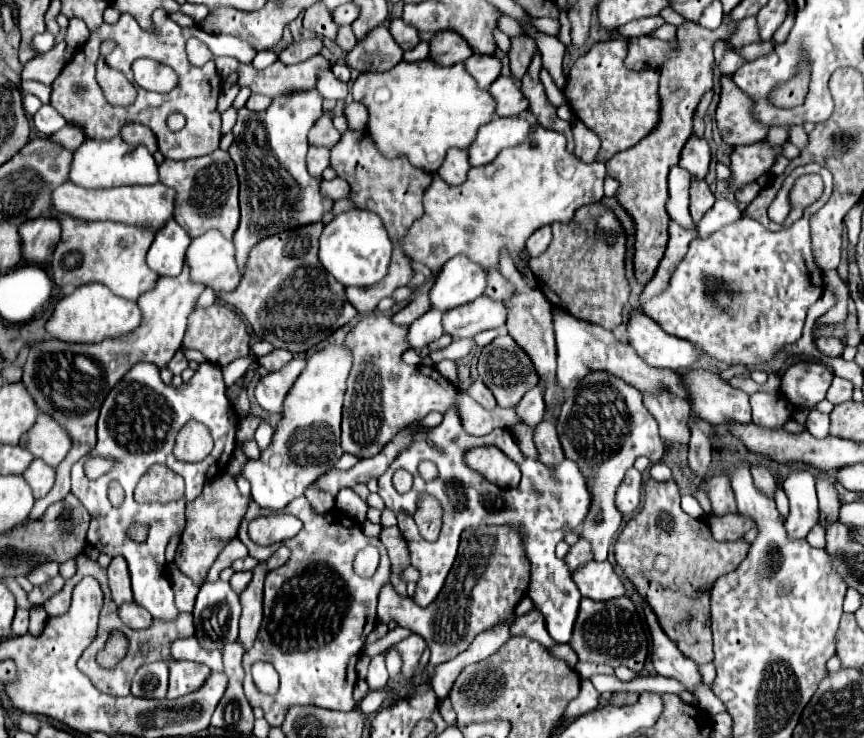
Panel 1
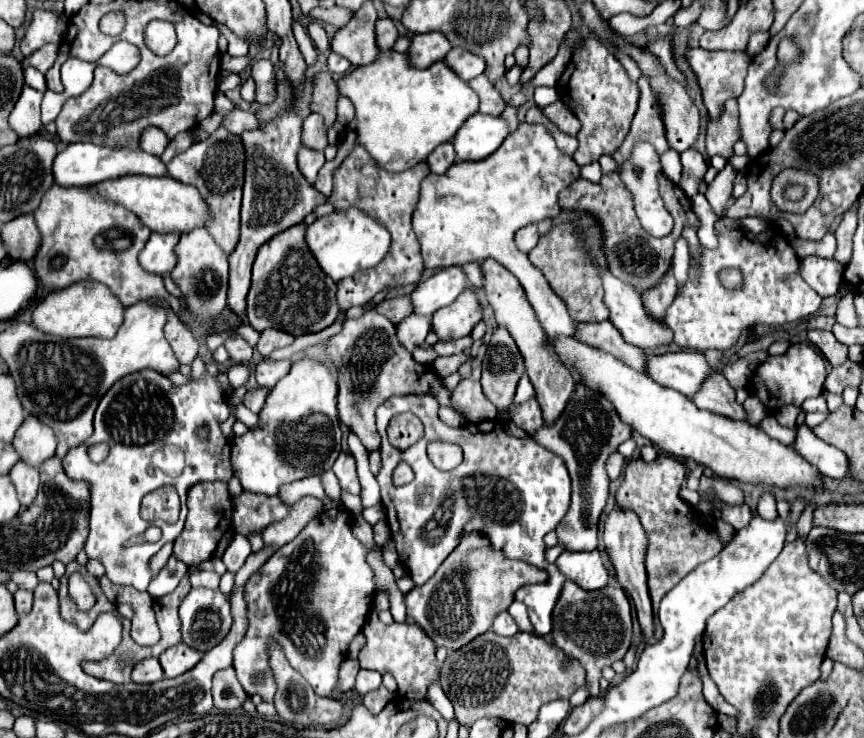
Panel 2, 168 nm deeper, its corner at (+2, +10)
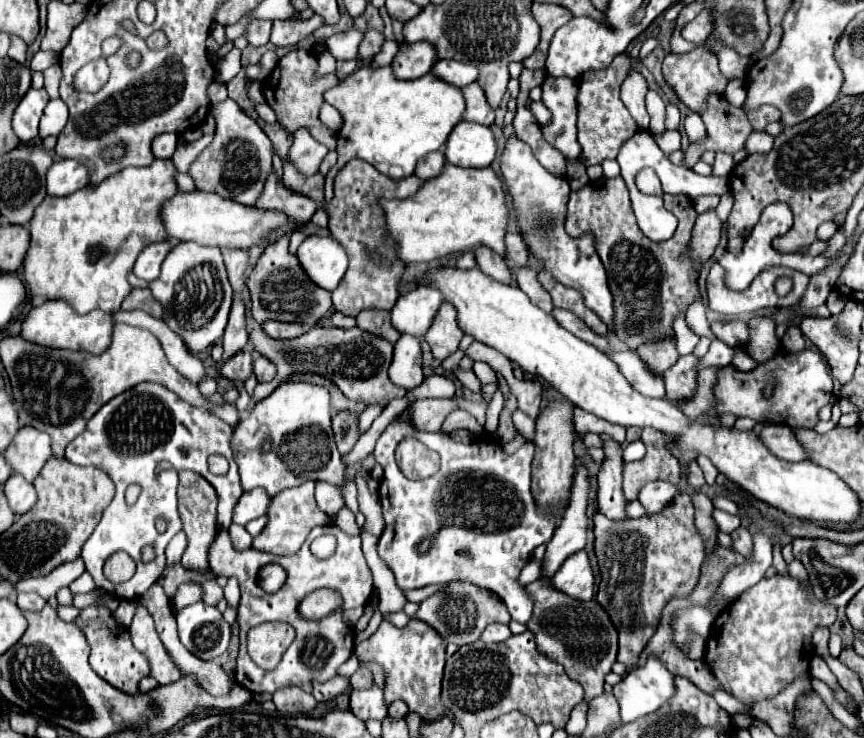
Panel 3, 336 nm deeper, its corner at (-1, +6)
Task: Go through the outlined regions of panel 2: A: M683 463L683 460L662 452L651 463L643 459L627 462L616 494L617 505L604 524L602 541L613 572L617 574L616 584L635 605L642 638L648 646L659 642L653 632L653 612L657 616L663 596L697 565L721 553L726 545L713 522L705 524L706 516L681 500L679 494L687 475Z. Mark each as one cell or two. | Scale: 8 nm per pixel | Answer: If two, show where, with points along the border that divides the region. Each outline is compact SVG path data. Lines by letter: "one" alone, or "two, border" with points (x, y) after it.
A: two, border (616, 506), (631, 511), (643, 529), (646, 541), (643, 563), (653, 611)

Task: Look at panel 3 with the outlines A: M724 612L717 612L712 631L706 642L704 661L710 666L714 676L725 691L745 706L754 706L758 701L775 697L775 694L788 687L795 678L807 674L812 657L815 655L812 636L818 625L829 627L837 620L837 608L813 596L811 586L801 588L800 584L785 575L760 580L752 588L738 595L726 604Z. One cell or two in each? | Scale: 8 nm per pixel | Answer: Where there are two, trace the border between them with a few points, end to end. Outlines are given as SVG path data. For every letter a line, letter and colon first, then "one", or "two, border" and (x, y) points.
A: one

